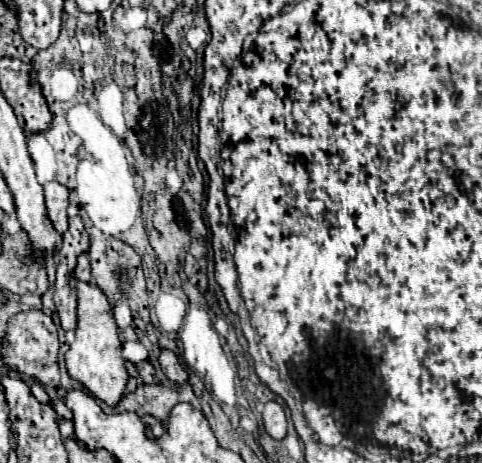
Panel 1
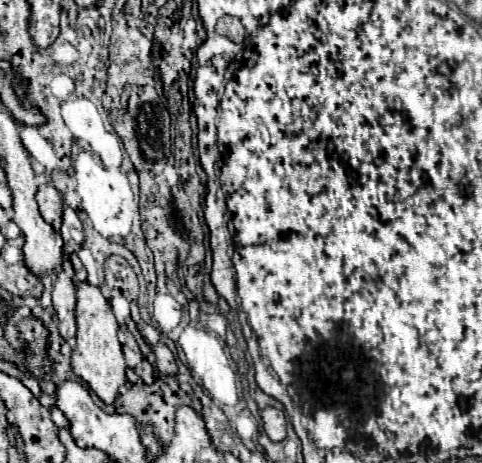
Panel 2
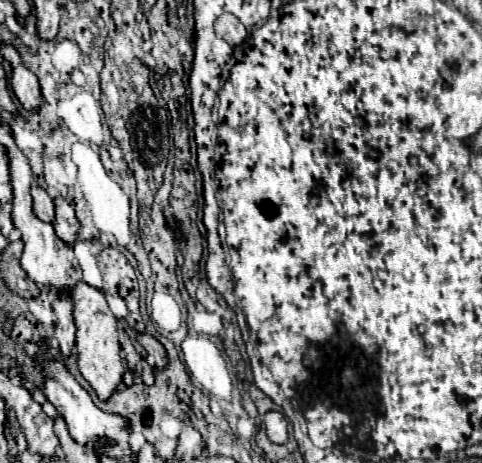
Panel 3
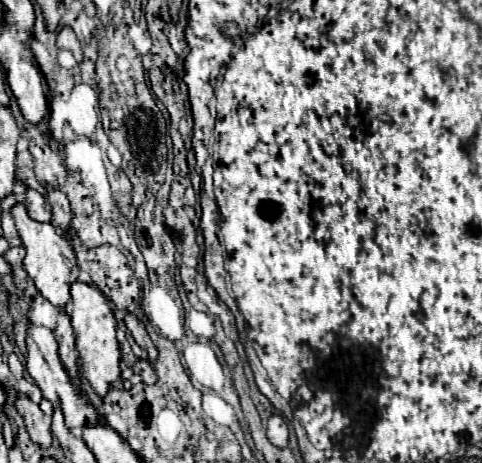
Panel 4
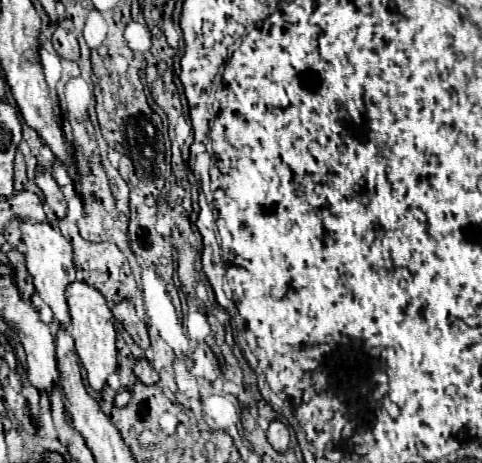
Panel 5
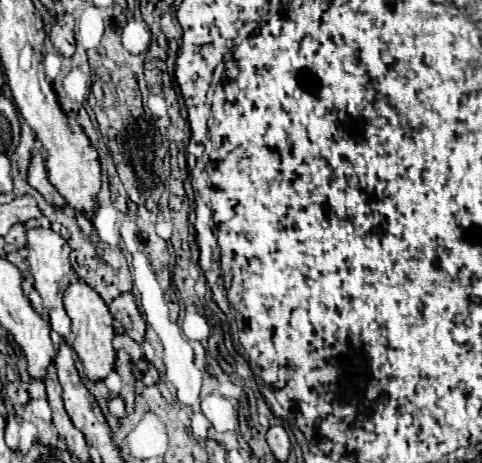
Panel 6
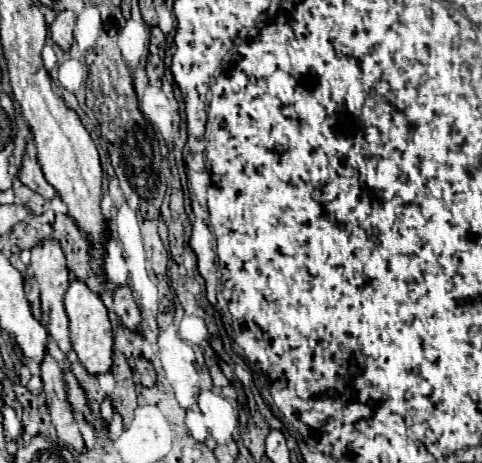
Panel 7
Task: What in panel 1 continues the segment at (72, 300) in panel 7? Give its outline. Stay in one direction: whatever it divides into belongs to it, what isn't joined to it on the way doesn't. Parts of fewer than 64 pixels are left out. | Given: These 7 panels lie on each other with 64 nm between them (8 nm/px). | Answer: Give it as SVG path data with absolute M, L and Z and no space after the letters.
M78 282L78 324L76 338L66 352L66 368L72 380L80 382L92 396L100 398L108 406L116 406L124 394L128 372L122 358L122 342L118 338L118 326L112 316L112 306L104 292L96 284Z

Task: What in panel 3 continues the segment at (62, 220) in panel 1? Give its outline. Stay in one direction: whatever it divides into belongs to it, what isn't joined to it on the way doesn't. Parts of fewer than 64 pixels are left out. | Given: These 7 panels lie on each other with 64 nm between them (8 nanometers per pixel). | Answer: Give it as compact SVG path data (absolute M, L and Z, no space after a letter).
M38 184L32 186L32 198L34 198L36 216L44 222L54 222L54 198Z

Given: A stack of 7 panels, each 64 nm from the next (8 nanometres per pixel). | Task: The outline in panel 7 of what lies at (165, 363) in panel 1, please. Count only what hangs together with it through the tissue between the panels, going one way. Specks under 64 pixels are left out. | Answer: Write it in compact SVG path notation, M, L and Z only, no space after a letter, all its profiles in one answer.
M128 286L124 288L118 288L114 292L114 302L112 302L112 310L114 310L114 316L116 320L126 326L128 330L132 332L140 332L140 322L142 322L142 316L140 316L140 310L136 306L136 300L134 300L134 294Z

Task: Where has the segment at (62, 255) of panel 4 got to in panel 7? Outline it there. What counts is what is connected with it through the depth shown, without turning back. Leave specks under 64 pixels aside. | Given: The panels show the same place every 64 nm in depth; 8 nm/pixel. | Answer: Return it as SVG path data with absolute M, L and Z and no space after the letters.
M46 238L42 242L38 242L32 250L32 260L30 260L30 268L34 270L34 278L40 286L40 298L42 298L42 324L48 328L48 334L58 342L60 350L64 354L68 354L72 350L72 344L70 344L70 332L68 332L68 316L66 316L66 310L64 310L64 292L68 290L68 266L66 266L66 258L64 258L64 252L60 248L60 242L54 240L54 238Z

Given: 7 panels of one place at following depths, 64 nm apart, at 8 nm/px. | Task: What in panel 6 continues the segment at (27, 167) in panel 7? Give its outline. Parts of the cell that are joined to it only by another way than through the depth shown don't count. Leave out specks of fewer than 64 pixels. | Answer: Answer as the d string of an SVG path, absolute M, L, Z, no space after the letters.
M36 154L36 156L32 158L32 162L30 162L28 184L34 186L34 188L36 188L36 190L46 198L48 204L52 204L52 206L56 206L56 208L64 208L66 200L64 200L64 196L62 196L62 194L52 186L52 182L48 180L46 164L44 164L44 160L42 160L38 154Z

